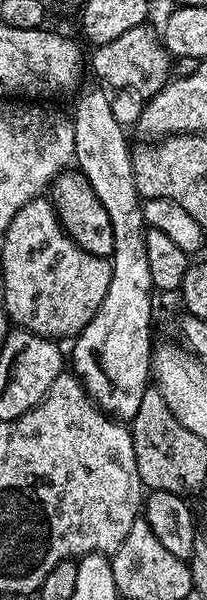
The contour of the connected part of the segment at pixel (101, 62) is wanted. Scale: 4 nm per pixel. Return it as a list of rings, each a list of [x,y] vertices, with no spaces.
[[[151,25],[129,29],[129,33],[121,33],[117,41],[95,47],[93,53],[95,56],[89,59],[90,70],[92,67],[96,77],[108,83],[108,88],[120,87],[123,91],[136,91],[142,97],[155,95],[167,86],[172,74],[171,67],[173,71],[172,56],[164,46],[160,32],[155,32]]]

